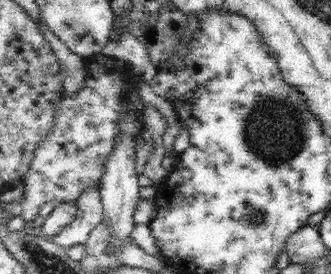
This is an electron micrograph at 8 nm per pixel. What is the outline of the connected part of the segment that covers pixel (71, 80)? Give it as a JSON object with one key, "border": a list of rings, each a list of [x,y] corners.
{"border":[[[44,22],[43,26],[39,26],[39,31],[41,31],[43,37],[49,42],[51,49],[53,49],[57,57],[63,77],[64,93],[73,94],[73,92],[78,92],[86,76],[86,69],[84,68],[82,57],[71,51],[65,42],[47,28],[47,24]]]}

